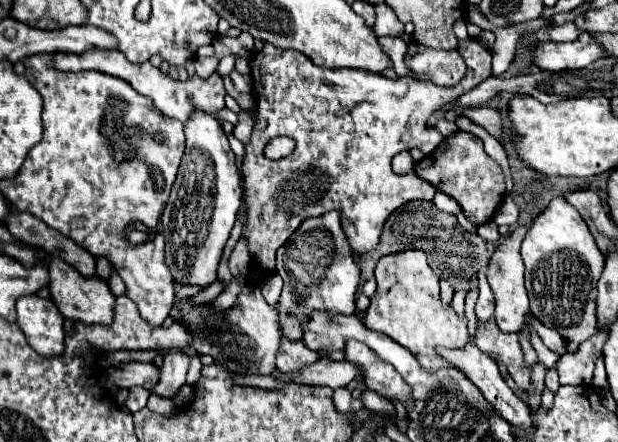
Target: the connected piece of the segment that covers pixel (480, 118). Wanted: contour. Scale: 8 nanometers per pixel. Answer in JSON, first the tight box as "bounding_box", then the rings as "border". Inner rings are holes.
{"bounding_box":[465,106,503,138],"border":[[[489,106],[467,108],[467,112],[465,112],[465,116],[467,116],[471,122],[483,126],[489,134],[493,134],[495,138],[499,138],[499,136],[501,136],[501,124],[503,124],[503,122],[499,120],[497,114],[499,114],[499,112],[497,112],[495,108],[489,108]]]}

